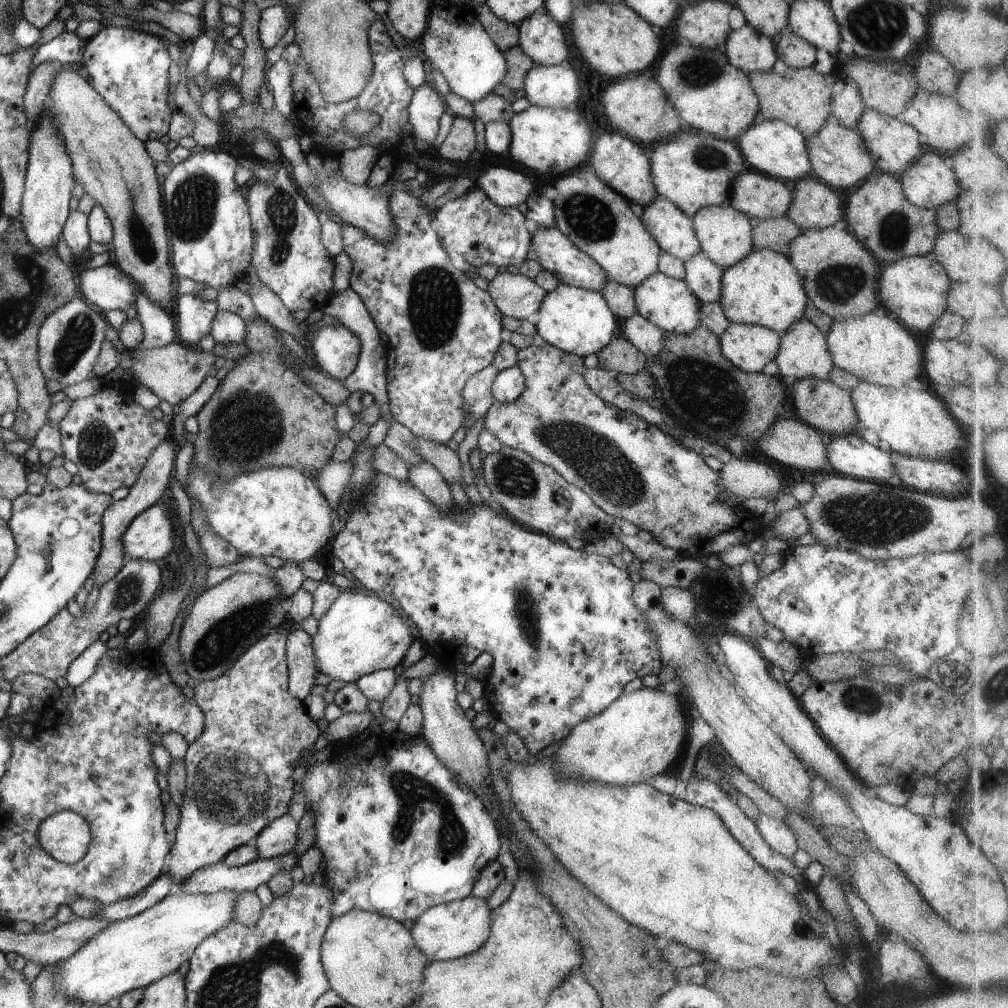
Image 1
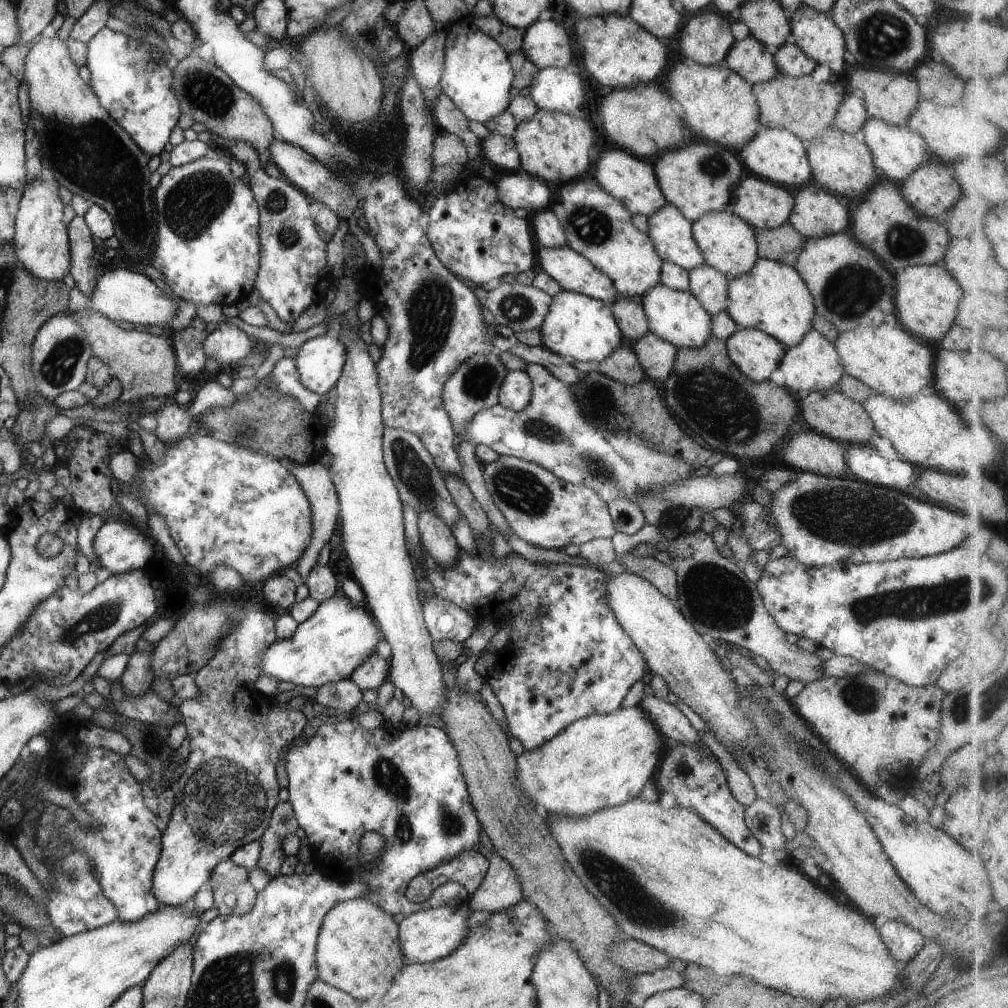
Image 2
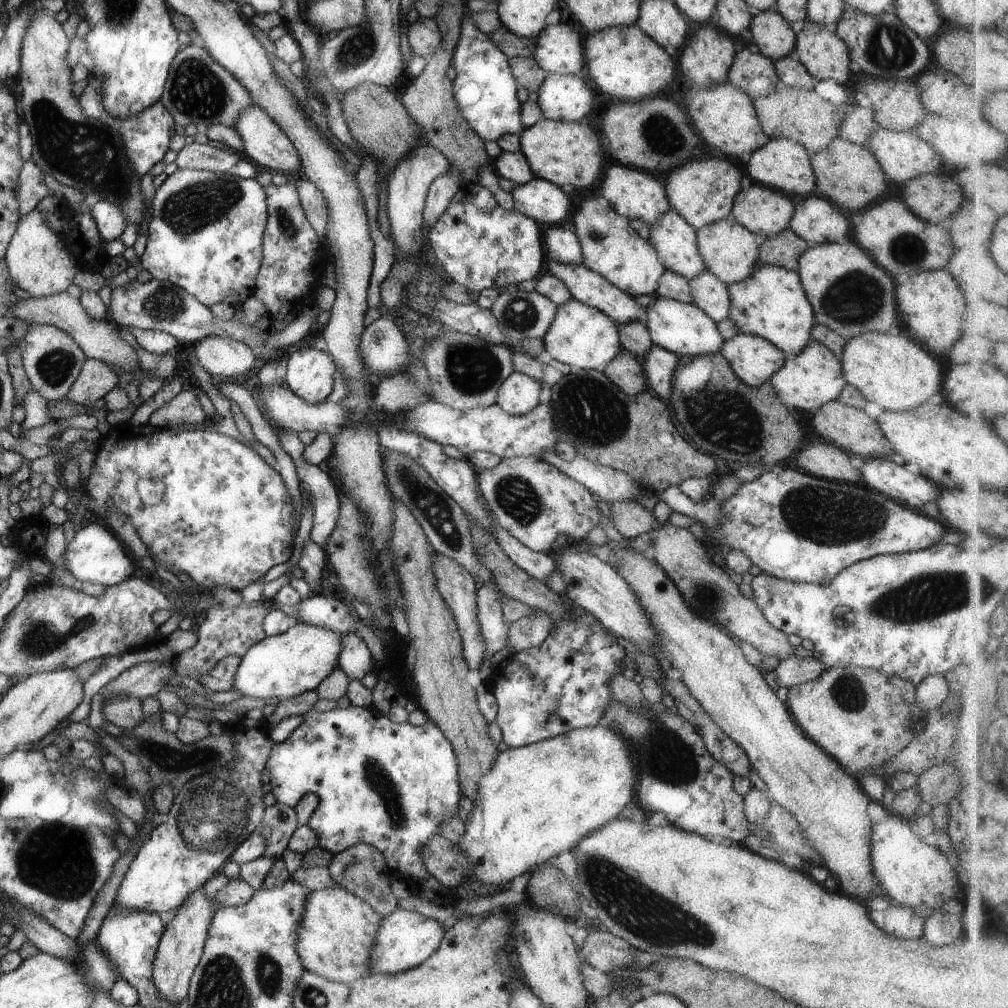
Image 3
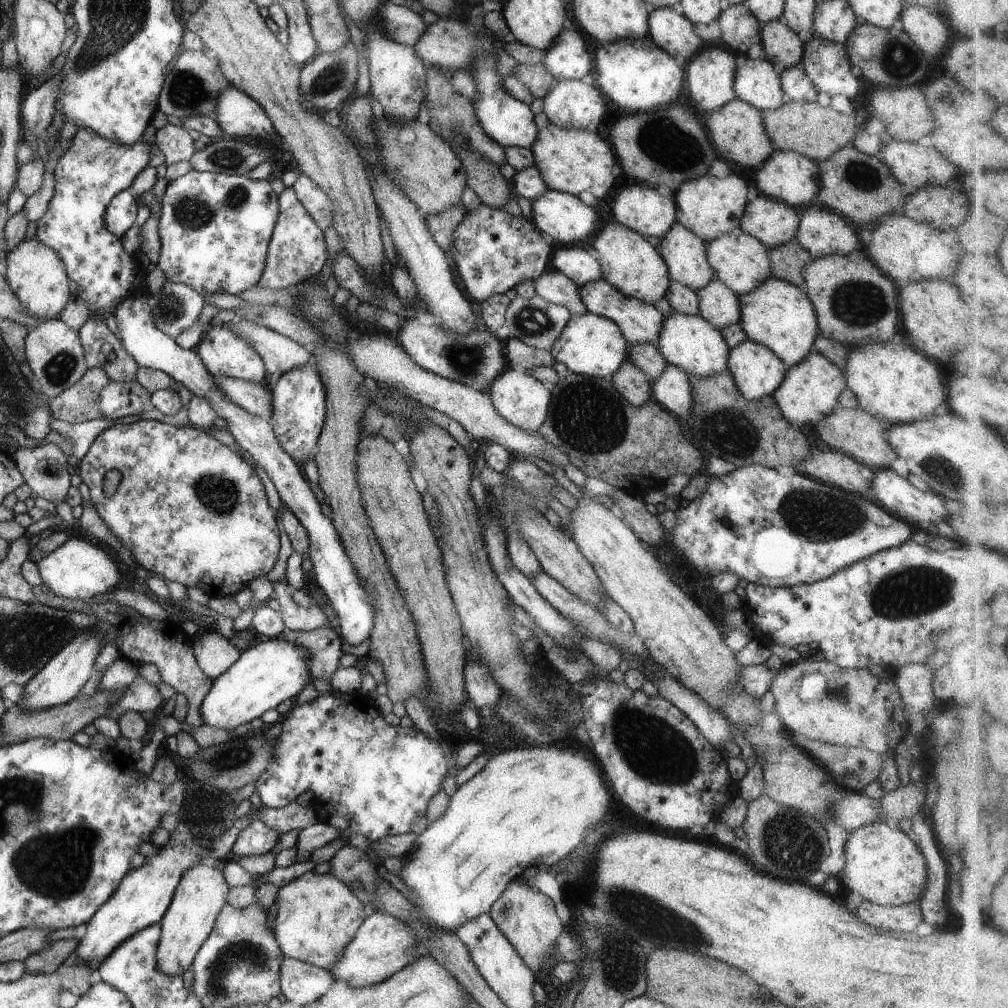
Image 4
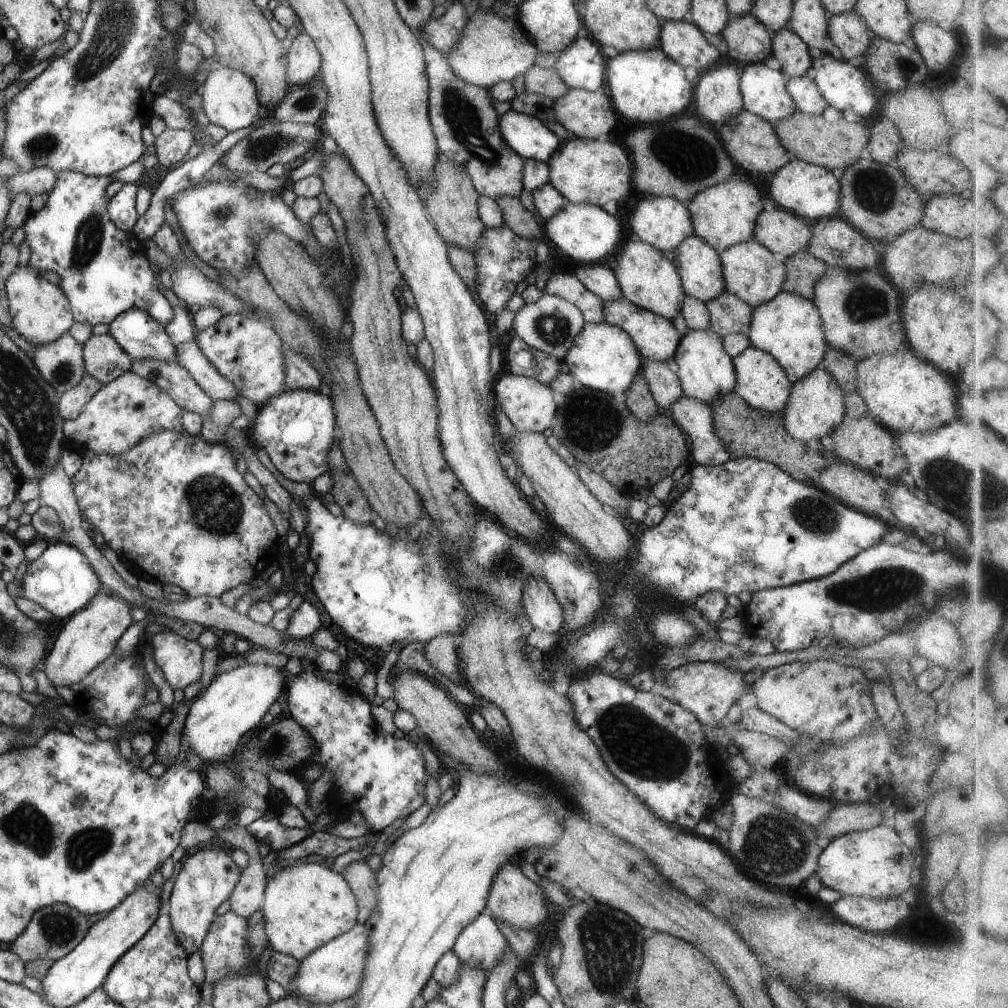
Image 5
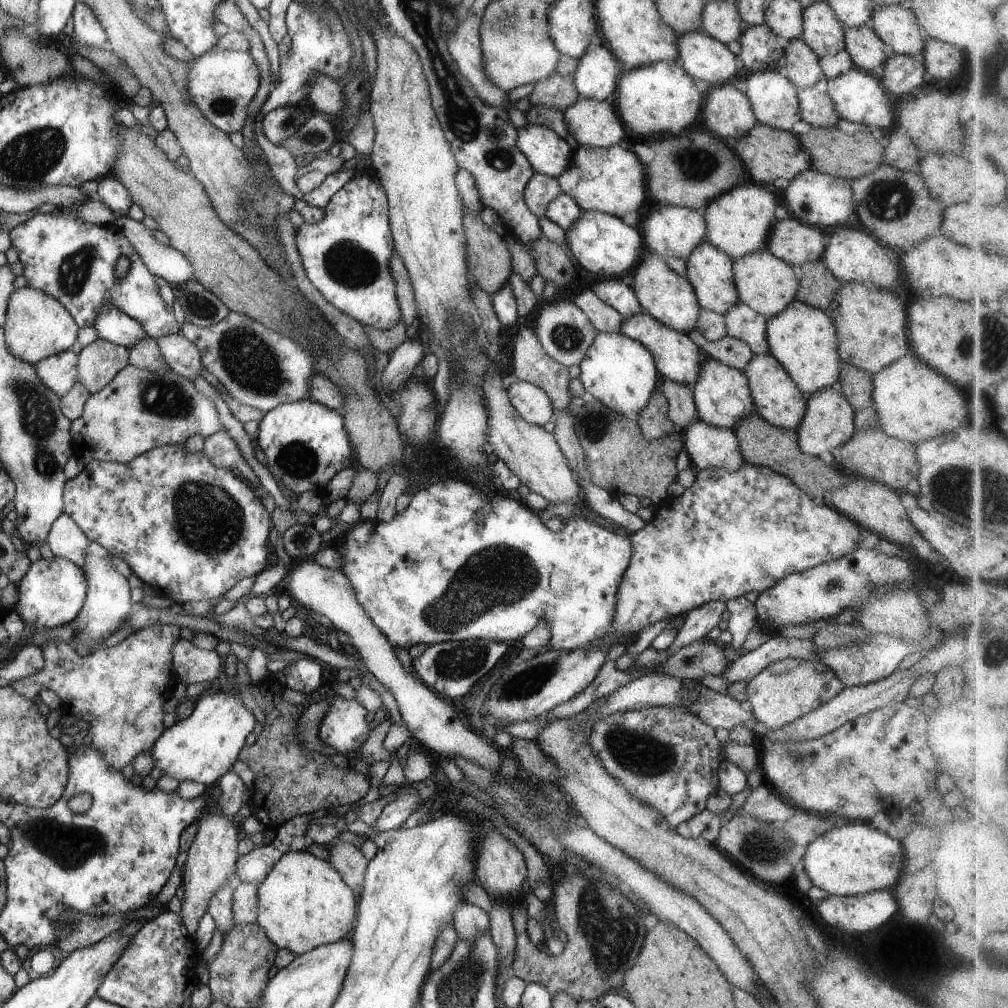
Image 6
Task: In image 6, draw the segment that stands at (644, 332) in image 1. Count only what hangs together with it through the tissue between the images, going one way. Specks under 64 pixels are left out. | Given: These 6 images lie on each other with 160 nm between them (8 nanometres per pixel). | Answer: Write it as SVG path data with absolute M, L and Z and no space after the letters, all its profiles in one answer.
M698 419L688 423L681 435L695 471L707 468L735 471L745 462L732 429L712 426Z

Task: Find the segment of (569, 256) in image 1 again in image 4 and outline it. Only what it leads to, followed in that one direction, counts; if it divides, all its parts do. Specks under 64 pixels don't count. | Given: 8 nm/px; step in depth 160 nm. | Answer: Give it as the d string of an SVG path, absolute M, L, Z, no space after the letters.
M604 278L579 287L579 293L587 312L615 322L629 343L656 343L664 316L653 304L623 295Z

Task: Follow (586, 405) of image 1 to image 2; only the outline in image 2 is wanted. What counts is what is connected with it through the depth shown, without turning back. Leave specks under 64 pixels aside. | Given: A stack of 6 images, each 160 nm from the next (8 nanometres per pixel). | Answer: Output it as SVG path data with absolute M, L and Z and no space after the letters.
M536 363L526 364L523 369L530 375L532 383L529 403L519 411L500 404L482 409L472 417L467 430L461 433L460 437L457 436L457 439L470 439L474 446L481 444L495 450L499 455L518 457L543 466L546 470L552 471L556 478L597 492L607 506L612 501L625 500L640 507L641 504L635 501L636 495L661 487L669 487L678 480L685 481L696 472L693 470L692 463L668 451L661 451L636 431L615 429L608 423L599 425L585 415L583 406L577 401L573 385L568 385L556 378L556 375L553 375L545 366Z

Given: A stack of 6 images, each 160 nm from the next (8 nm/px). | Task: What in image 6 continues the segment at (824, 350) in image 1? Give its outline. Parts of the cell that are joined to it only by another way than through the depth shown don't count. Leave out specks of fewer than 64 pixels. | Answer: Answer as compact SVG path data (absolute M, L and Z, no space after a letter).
M828 387L813 392L806 398L805 413L797 426L798 446L809 455L819 457L822 452L833 452L837 446L842 446L856 432L854 426L854 408L841 393Z

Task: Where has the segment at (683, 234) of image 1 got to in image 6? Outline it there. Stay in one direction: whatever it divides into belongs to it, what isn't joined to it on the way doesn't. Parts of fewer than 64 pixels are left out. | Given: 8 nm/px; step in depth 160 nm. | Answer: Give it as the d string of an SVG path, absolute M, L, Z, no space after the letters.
M704 241L692 250L686 260L686 264L687 274L685 277L693 286L698 304L701 308L717 312L723 316L732 306L740 303L733 279L733 258L729 254L718 250L715 246Z

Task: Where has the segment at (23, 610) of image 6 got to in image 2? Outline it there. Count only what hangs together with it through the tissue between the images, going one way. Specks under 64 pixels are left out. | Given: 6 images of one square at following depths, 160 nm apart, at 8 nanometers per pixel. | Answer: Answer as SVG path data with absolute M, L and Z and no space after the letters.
M118 519L104 523L98 530L94 542L94 551L105 575L127 573L138 568L146 568L146 562L152 558L152 540L130 524L131 520Z

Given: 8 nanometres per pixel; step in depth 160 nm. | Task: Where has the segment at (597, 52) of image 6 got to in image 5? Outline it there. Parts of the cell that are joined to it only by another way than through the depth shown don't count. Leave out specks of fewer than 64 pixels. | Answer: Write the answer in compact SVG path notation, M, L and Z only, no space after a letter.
M590 36L576 37L559 52L554 68L570 89L593 91L604 86L606 60Z

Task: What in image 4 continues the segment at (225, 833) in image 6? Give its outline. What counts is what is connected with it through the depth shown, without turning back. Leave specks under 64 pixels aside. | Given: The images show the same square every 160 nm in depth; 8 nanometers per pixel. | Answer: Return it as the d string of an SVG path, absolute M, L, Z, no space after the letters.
M197 862L180 879L172 902L164 913L158 948L159 969L170 978L182 977L191 967L196 953L210 936L222 907L227 903L229 891L220 862Z

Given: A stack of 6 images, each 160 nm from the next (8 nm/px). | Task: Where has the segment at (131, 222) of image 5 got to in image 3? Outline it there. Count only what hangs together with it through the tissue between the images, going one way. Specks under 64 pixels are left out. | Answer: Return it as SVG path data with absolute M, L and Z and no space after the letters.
M97 200L92 207L96 227L99 228L100 236L110 242L120 239L126 231L128 220L116 202Z

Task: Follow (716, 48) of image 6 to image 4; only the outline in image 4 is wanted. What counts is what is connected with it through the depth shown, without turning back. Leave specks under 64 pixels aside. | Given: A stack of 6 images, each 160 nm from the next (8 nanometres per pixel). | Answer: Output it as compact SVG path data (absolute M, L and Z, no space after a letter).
M655 8L648 15L648 24L648 36L656 43L656 46L674 58L682 56L688 61L700 52L700 48L704 47L703 40L694 34L693 24L677 8Z

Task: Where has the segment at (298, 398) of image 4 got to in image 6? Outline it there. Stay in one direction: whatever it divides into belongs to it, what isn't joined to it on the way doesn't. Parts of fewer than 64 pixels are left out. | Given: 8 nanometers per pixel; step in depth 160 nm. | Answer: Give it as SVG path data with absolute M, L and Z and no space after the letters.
M308 397L269 410L259 421L254 436L268 459L268 470L273 472L276 482L298 495L312 490L324 498L328 481L342 469L355 466L343 416Z

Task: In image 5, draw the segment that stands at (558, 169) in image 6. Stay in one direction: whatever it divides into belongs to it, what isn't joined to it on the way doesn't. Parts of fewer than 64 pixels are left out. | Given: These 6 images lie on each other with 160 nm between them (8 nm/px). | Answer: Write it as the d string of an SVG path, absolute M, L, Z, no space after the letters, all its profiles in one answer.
M512 108L499 116L498 128L506 144L523 159L546 162L561 141L540 119Z

